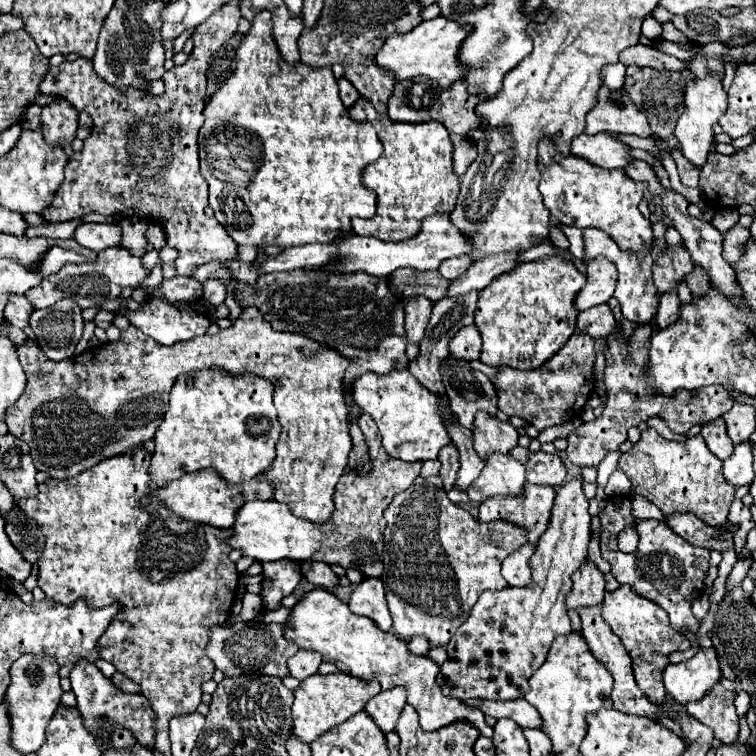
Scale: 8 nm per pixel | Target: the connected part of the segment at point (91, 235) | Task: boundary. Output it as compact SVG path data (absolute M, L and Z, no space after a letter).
M80 223L74 231L74 239L92 251L102 251L106 247L120 245L120 227L106 223Z

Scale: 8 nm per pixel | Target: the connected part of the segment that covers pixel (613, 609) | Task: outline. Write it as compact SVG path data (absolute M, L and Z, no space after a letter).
M620 585L612 593L610 591L606 593L602 617L612 627L612 631L620 637L626 651L630 653L638 687L644 691L644 695L650 701L662 703L666 699L666 689L662 685L662 671L668 665L668 653L688 649L690 641L686 639L686 635L682 635L670 627L668 613L664 609L660 609L656 603L636 595L628 585Z

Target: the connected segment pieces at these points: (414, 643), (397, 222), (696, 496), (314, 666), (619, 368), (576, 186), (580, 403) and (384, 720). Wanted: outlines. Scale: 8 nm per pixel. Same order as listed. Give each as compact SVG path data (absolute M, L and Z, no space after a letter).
M416 637L416 639L410 639L410 643L408 643L408 649L412 651L412 655L418 655L418 657L422 657L422 655L426 655L428 653L428 639L420 639L420 637Z
M360 99L356 105L352 105L348 109L350 117L358 123L372 123L378 139L384 145L384 153L382 157L372 163L370 167L364 169L364 185L370 187L376 197L378 197L378 209L376 215L372 219L352 219L352 229L354 235L368 235L368 237L376 237L380 241L404 241L414 237L420 227L424 217L432 215L432 213L452 213L454 201L456 201L456 191L460 187L460 179L452 169L452 141L450 135L446 131L446 127L438 121L428 121L428 123L392 123L392 119L388 119L388 115L378 113L372 103L368 103L366 99Z
M648 427L640 433L638 443L634 443L628 453L622 453L622 457L618 461L618 471L624 471L628 475L630 483L632 483L630 493L646 497L666 517L674 515L674 513L692 513L698 519L702 519L706 525L724 525L726 523L726 515L728 515L728 509L734 501L734 491L736 489L730 487L730 483L724 483L722 461L708 449L702 435L694 435L694 437L686 439L684 443L678 443L678 441L664 439L652 427Z
M298 651L294 657L288 659L288 669L290 669L292 677L306 679L318 671L320 663L322 663L322 659L320 659L320 655L316 655L316 651Z
M640 325L634 331L634 335L630 337L630 345L620 343L616 339L616 335L612 335L612 339L608 339L606 371L604 371L604 375L606 375L606 379L604 379L604 385L606 385L604 413L590 423L582 423L578 429L574 429L566 437L566 441L568 441L566 455L574 465L578 465L578 467L594 465L596 467L608 451L618 449L618 445L626 441L626 433L630 427L640 425L642 421L646 421L650 417L662 417L674 433L688 433L688 429L694 427L696 423L708 423L710 419L722 417L724 413L728 413L732 409L734 397L722 385L708 385L708 387L700 387L696 391L678 391L674 395L674 399L668 399L664 395L652 395L652 391L648 391L648 387L644 387L644 375L640 375L640 371L644 371L644 363L648 363L646 349L648 349L650 335L652 335L652 327Z
M546 139L540 141L538 151L540 151L538 169L542 175L538 189L554 221L564 225L574 225L578 229L586 229L586 227L602 229L616 241L620 249L624 251L630 249L640 259L644 259L650 253L654 245L652 223L638 211L638 205L646 193L644 183L636 183L628 179L624 171L600 169L580 157L572 157L572 155L560 157L556 155L556 147L552 147L552 143L548 143Z
M574 333L568 343L536 371L512 371L508 367L494 367L496 373L490 377L496 395L500 399L500 411L506 415L516 415L534 425L538 431L572 421L582 415L588 397L594 391L594 339L588 335Z
M392 687L388 691L380 691L378 695L374 695L364 711L374 719L374 723L384 733L388 733L396 727L398 715L404 705L406 705L406 691L402 687Z

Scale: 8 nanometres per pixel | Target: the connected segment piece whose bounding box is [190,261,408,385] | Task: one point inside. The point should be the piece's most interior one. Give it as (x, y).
(357, 315)

